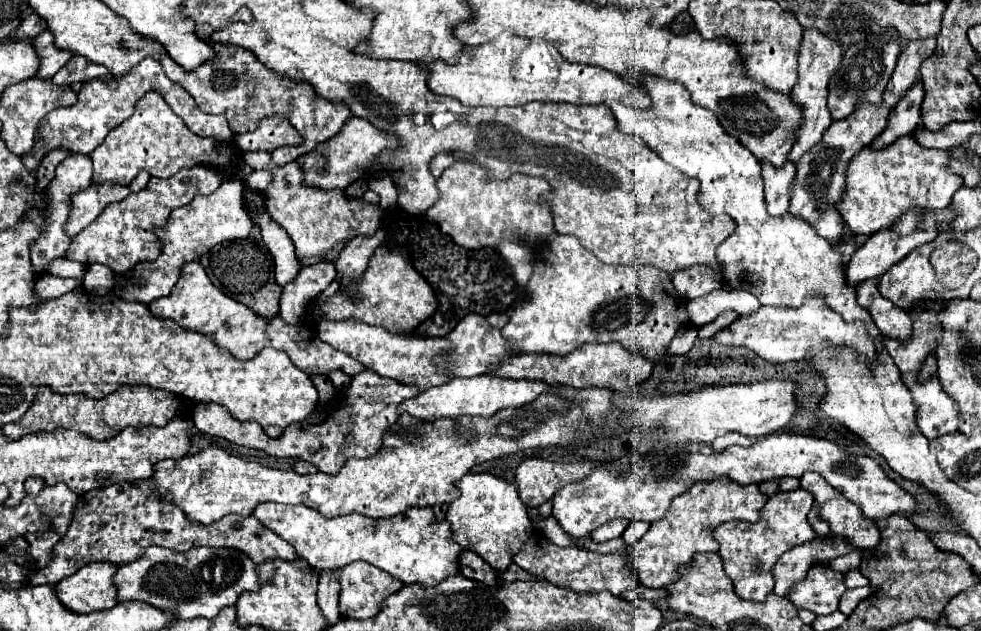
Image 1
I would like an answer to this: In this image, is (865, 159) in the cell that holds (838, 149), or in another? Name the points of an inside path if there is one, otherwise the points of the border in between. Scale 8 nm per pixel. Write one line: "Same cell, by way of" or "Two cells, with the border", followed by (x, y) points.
Two cells, with the border (838, 207), (838, 204), (841, 202), (841, 195), (844, 195), (846, 191), (846, 172), (851, 159), (856, 157), (856, 154), (862, 148), (870, 145)

